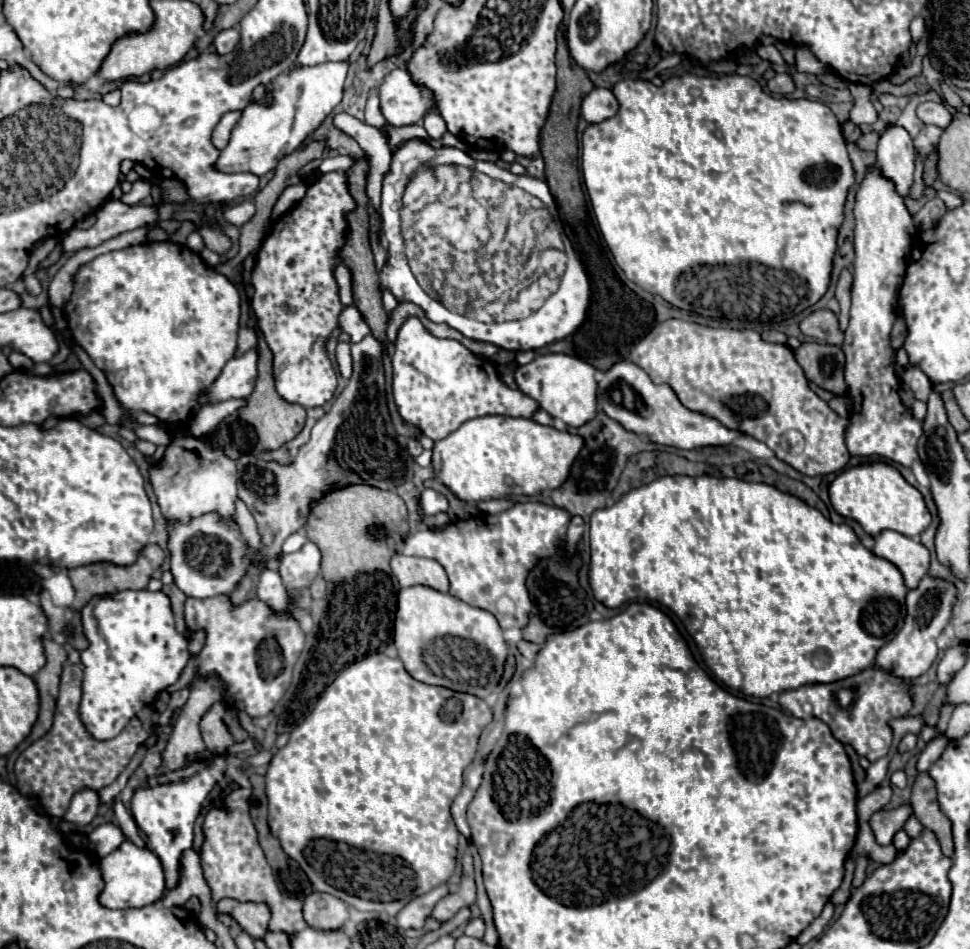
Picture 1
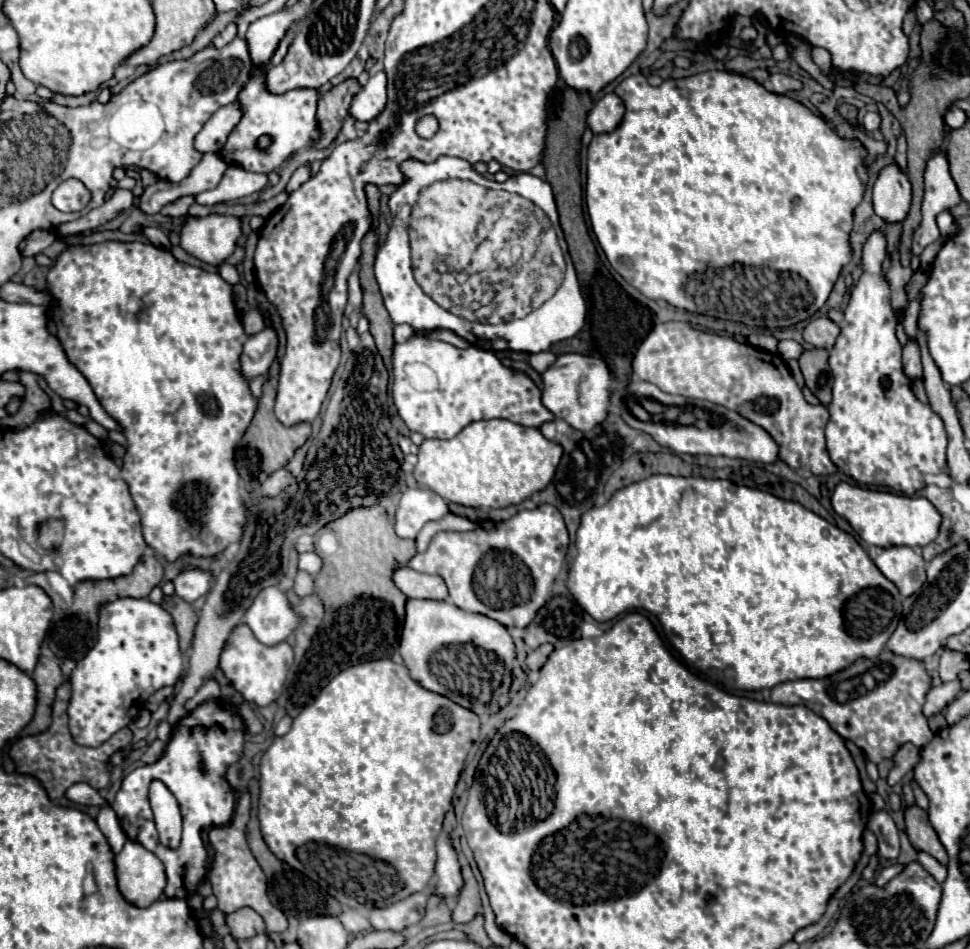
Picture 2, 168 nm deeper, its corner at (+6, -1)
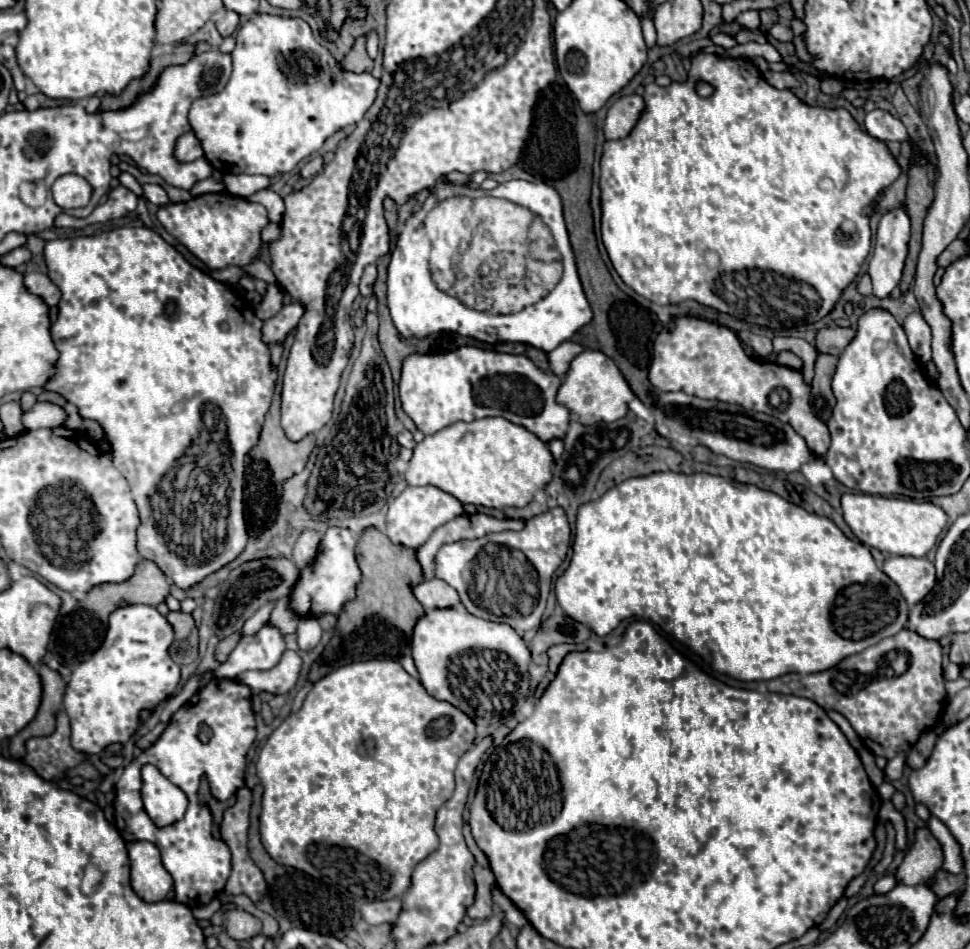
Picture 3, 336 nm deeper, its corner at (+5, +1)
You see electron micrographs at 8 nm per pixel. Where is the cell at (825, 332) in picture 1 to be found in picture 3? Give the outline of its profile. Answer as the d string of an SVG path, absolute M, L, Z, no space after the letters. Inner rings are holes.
M823 328L817 332L817 352L819 354L833 354L833 356L841 356L841 352L845 350L845 346L855 338L855 330L853 328Z

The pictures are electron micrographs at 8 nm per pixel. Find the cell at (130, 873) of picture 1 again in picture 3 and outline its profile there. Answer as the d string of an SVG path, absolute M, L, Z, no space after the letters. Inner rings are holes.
M153 842L127 844L131 858L131 886L147 902L165 900L173 888L173 878L161 864L161 856Z

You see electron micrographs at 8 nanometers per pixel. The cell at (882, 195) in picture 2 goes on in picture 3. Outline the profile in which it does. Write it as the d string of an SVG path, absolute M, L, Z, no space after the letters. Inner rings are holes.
M891 210L883 216L877 230L877 244L867 274L873 280L873 294L887 298L899 286L903 262L907 258L909 216L905 210Z

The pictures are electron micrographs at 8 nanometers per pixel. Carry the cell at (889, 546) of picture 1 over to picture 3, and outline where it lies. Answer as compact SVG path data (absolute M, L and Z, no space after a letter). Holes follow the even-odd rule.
M889 556L883 562L883 572L899 586L909 606L921 602L935 586L935 566L927 558Z

